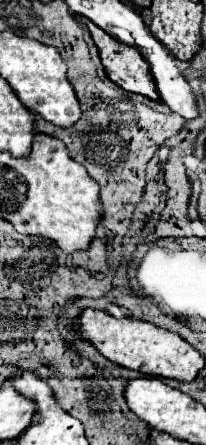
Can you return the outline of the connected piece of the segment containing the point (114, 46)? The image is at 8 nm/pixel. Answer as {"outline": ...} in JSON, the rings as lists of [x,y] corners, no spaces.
{"outline":[[[76,17],[76,19],[88,25],[110,81],[120,85],[124,91],[140,93],[152,101],[160,101],[156,83],[150,73],[150,65],[148,61],[144,61],[144,57],[140,57],[140,53],[134,47],[116,41],[100,27],[92,25],[90,21],[84,21],[82,17]]]}

